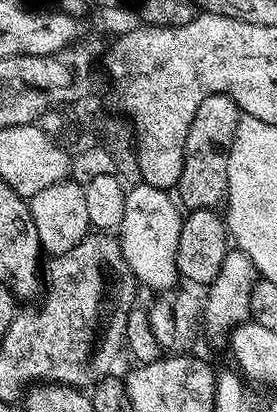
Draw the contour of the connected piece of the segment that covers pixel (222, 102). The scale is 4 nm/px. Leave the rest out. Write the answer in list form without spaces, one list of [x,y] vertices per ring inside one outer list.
[[[225,94],[206,96],[206,100],[198,104],[198,112],[194,112],[194,121],[190,123],[190,132],[186,132],[184,163],[178,187],[178,202],[185,211],[215,211],[225,205],[228,196],[230,148],[234,144],[241,117],[242,111]]]

